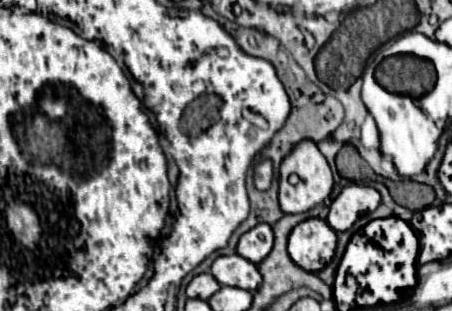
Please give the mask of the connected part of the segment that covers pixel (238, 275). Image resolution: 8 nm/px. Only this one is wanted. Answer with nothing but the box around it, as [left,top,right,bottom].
[211,255,263,291]

